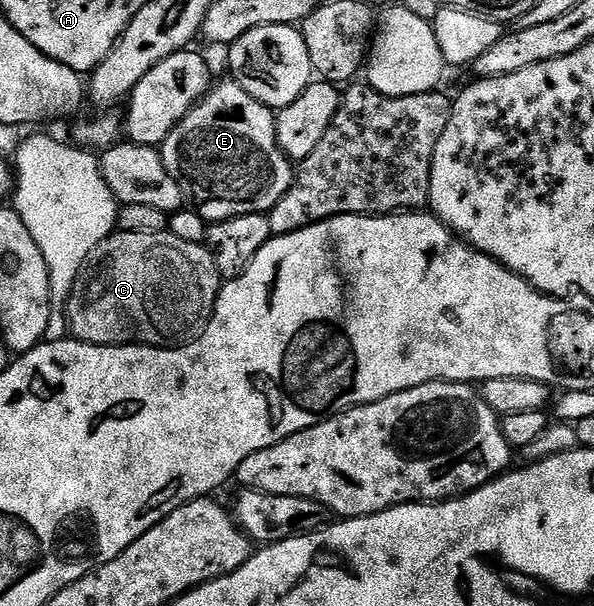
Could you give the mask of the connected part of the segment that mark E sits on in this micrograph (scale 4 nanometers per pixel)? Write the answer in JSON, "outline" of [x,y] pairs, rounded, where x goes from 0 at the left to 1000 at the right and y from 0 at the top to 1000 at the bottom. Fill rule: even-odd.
{"outline":[[[382,130],[359,142],[340,165],[332,167],[296,203],[296,210],[273,231],[269,241],[273,267],[296,295],[296,309],[303,309],[308,327],[323,335],[328,351],[335,351],[348,365],[382,365],[404,355],[453,353],[456,345],[478,328],[485,309],[495,299],[497,274],[468,239],[465,229],[465,186],[438,172],[418,150],[401,142],[399,134]]]}

